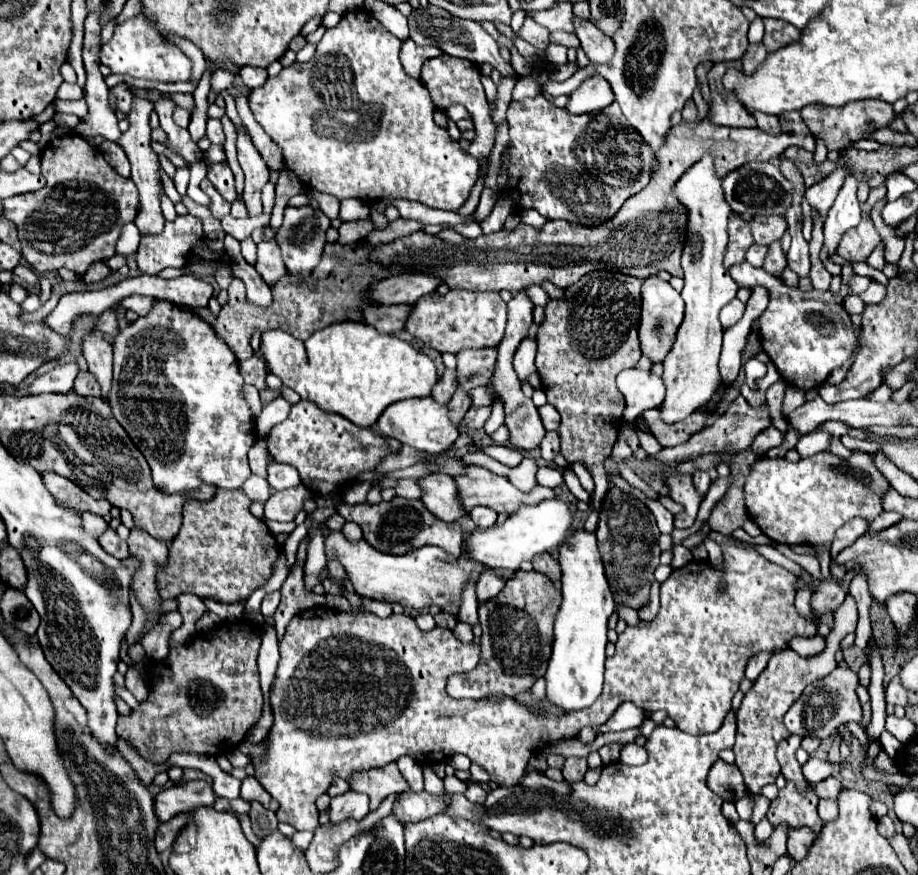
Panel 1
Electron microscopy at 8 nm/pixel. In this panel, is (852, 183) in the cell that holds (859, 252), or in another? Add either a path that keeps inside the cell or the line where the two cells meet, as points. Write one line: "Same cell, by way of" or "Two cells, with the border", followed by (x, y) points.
Two cells, with the border (837, 252), (841, 236), (846, 231), (848, 231), (848, 229), (852, 229), (861, 224), (861, 206), (863, 204)

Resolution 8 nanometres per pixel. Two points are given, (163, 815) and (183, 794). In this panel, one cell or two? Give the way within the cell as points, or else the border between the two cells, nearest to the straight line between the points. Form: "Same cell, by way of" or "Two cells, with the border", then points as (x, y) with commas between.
Same cell, by way of (172, 800)

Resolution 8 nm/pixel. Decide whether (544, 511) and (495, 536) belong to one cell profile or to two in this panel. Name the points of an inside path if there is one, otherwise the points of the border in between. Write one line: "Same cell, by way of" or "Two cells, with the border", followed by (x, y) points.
Same cell, by way of (523, 528)

